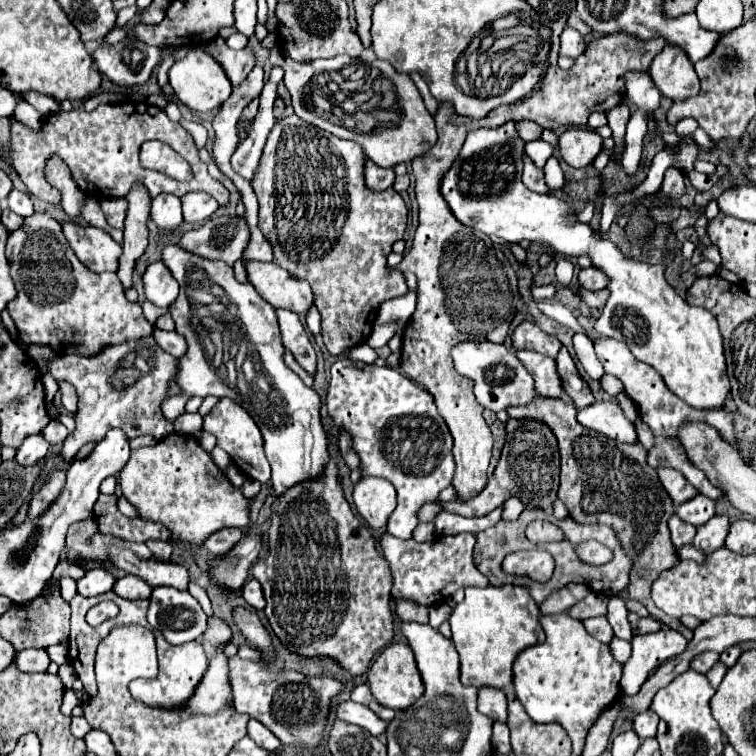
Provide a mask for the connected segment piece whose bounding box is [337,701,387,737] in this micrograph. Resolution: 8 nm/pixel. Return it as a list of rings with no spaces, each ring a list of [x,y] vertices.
[[[343,701],[337,705],[337,719],[359,725],[363,729],[367,729],[371,735],[381,735],[387,727],[385,721],[381,721],[367,705],[359,705],[355,701]]]

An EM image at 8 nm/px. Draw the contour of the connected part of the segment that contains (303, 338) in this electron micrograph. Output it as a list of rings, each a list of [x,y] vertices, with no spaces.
[[[277,309],[277,317],[279,317],[279,327],[281,327],[281,337],[283,337],[283,345],[293,353],[295,361],[311,375],[315,377],[315,369],[317,369],[317,353],[299,321],[299,315],[285,311],[285,309]]]

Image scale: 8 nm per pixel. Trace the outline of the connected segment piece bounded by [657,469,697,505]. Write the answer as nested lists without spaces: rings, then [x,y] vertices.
[[[657,469],[657,473],[659,473],[659,479],[661,479],[665,491],[669,493],[669,497],[673,499],[675,505],[681,505],[697,495],[697,489],[693,485],[689,485],[689,481],[679,471]]]

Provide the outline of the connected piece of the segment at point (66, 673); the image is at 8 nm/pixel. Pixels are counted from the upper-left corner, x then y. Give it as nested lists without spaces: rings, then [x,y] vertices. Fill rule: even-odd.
[[[63,663],[63,665],[59,667],[59,677],[61,677],[65,689],[71,689],[71,683],[75,681],[75,671],[73,671],[73,667],[71,667],[69,663]]]

